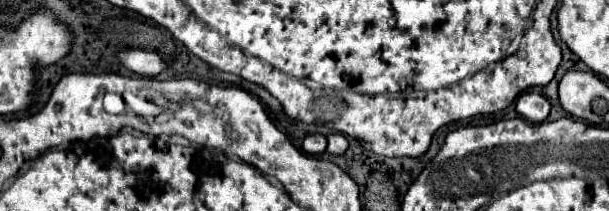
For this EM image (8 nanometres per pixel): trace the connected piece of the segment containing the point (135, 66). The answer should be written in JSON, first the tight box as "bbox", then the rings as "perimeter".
{"bbox":[118,49,166,77],"perimeter":[[[126,49],[118,53],[120,63],[130,69],[132,73],[154,77],[160,75],[166,69],[166,61],[154,53],[154,51],[142,51],[142,49]]]}

